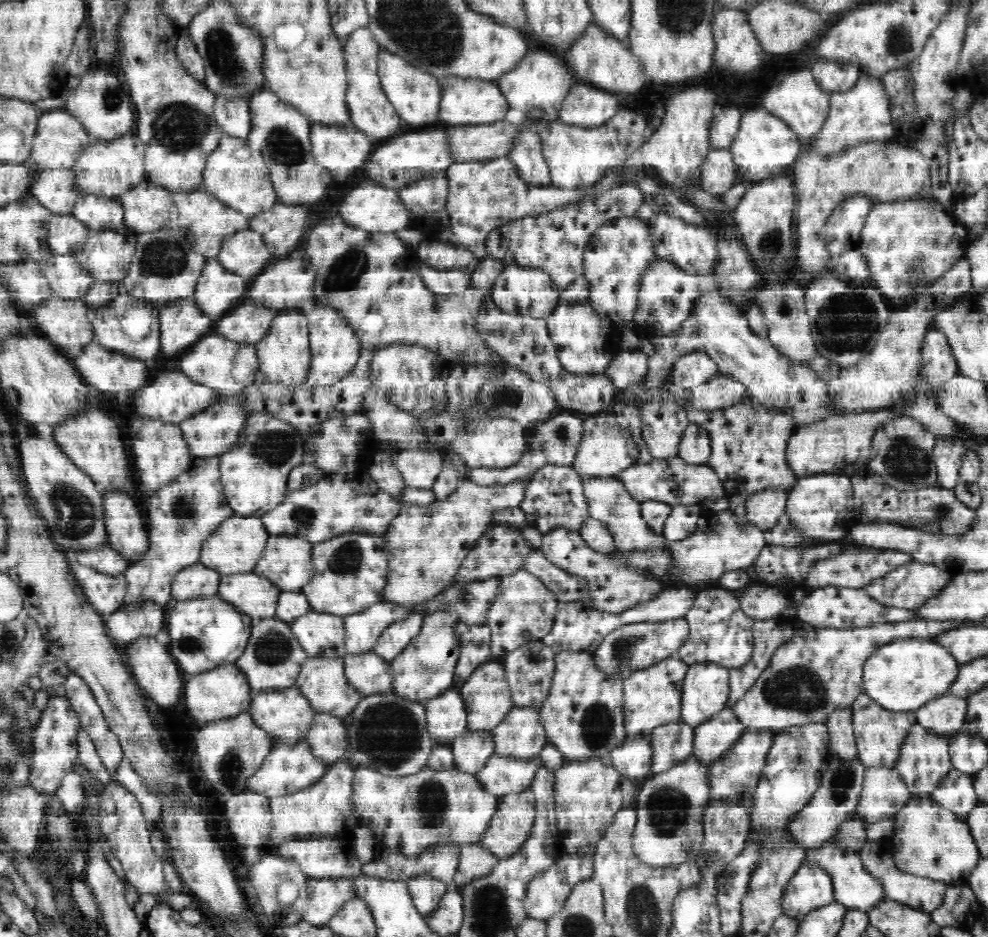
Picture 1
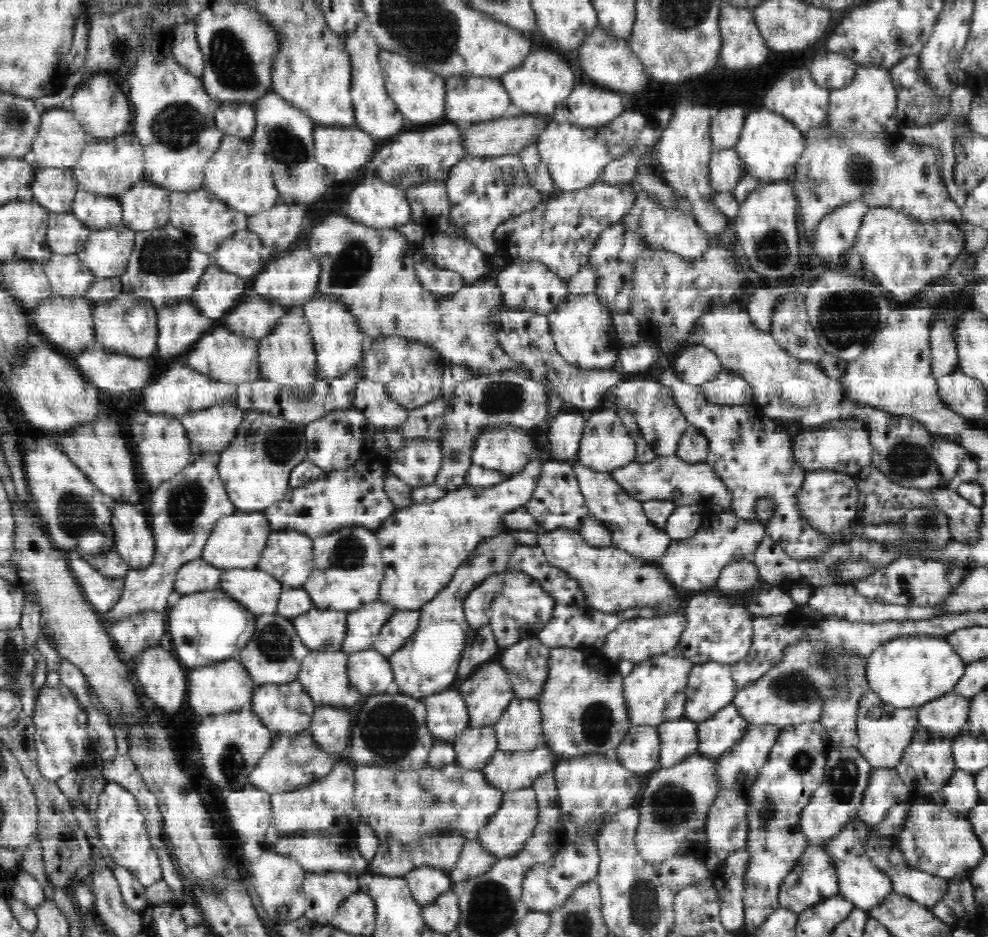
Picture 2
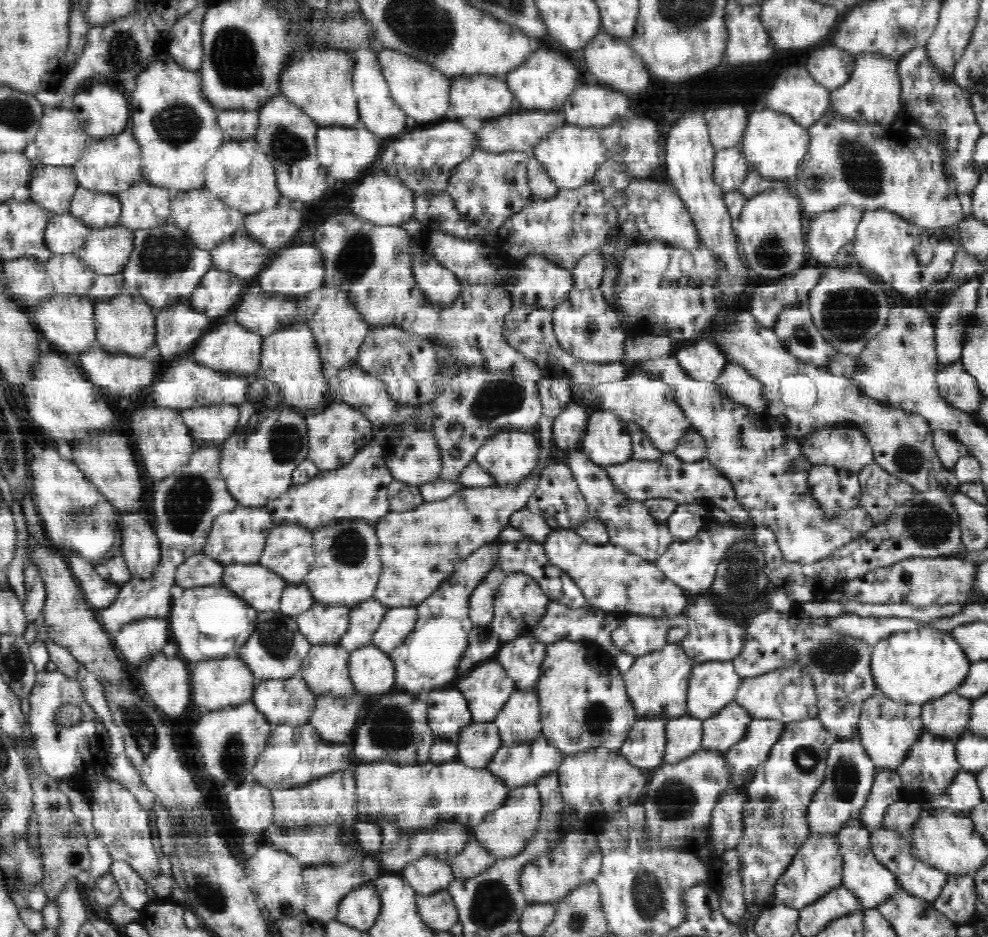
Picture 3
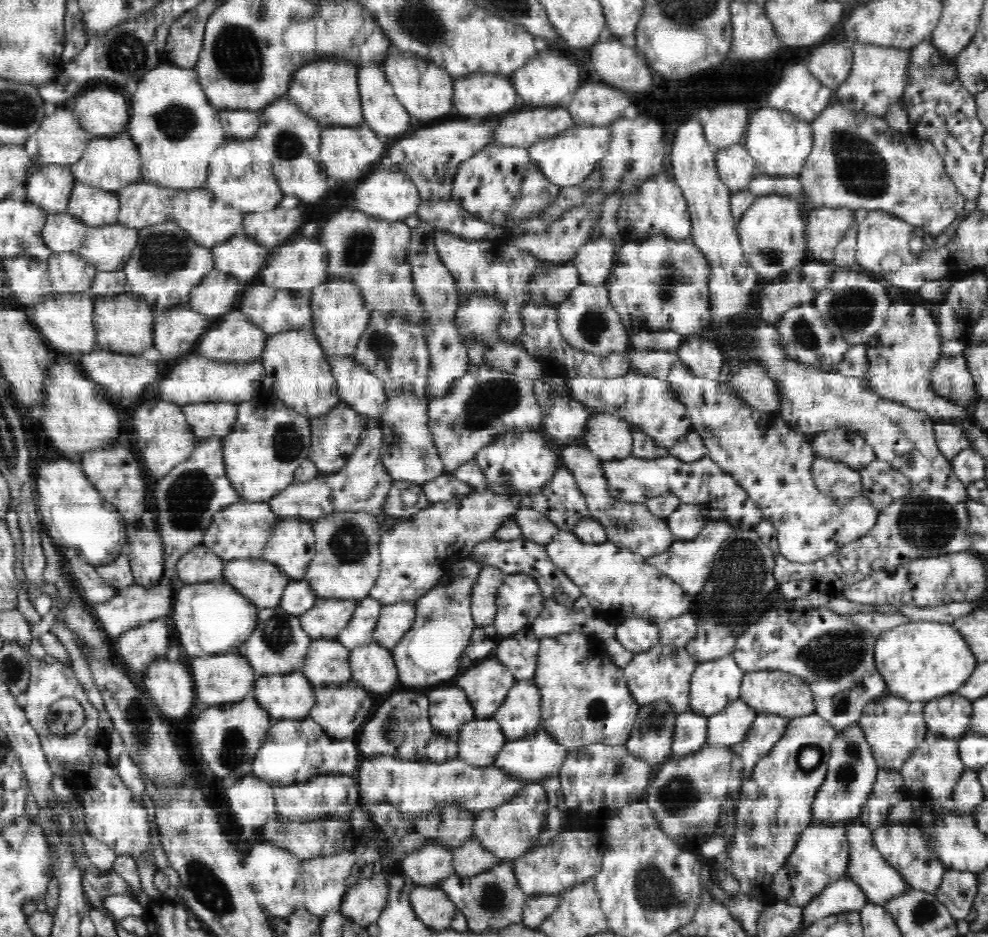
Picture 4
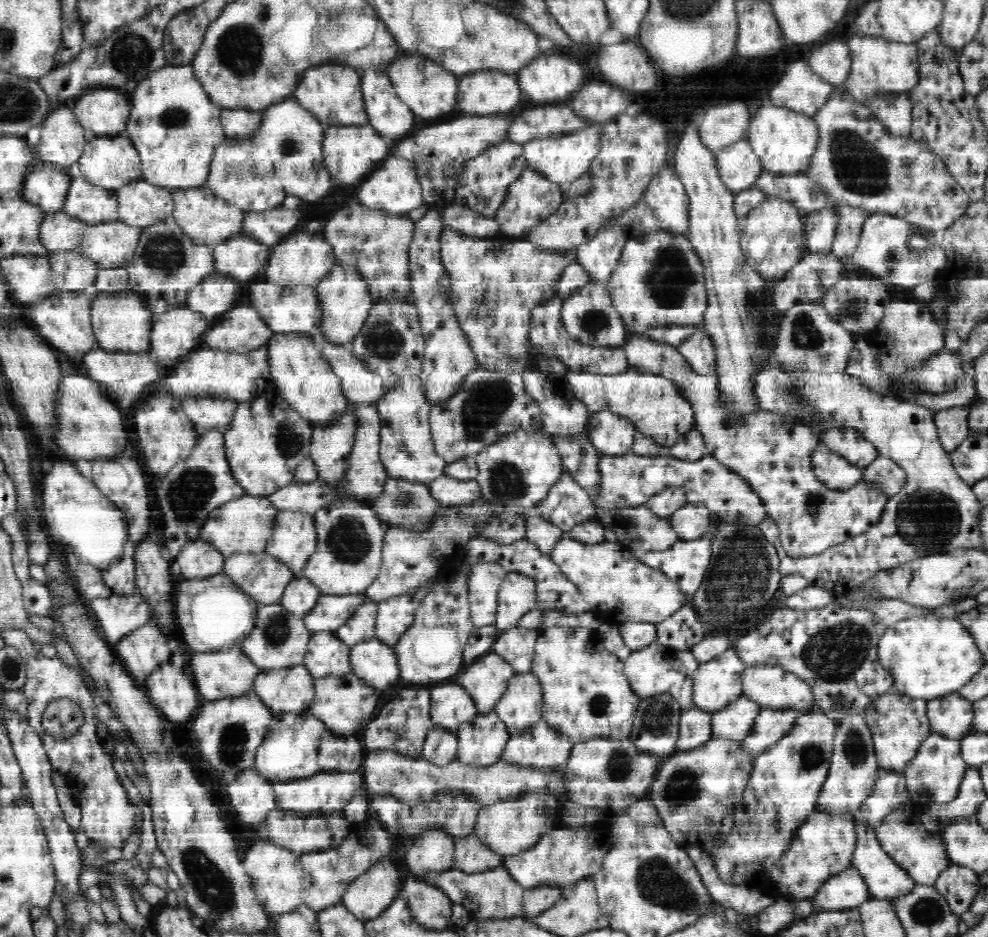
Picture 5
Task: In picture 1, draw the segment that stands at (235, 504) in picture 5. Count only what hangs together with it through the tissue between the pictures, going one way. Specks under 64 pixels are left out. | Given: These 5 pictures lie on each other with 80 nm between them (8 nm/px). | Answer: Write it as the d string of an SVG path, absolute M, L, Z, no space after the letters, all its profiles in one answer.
M233 514L220 523L218 529L211 534L202 545L199 562L212 570L218 571L221 578L232 574L252 573L257 562L262 558L269 532L258 515Z

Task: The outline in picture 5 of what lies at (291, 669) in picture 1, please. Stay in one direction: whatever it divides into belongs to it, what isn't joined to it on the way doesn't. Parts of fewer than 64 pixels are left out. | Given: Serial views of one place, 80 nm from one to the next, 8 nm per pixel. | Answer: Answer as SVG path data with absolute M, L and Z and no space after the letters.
M280 602L259 604L255 625L240 645L244 654L251 658L260 670L270 670L271 667L290 667L304 664L311 634L305 626L303 617L286 610Z

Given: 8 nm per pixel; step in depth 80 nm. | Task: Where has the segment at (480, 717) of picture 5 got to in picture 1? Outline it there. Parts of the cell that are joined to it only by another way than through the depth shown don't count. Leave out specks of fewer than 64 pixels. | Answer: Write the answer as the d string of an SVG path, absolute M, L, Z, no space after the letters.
M467 731L450 744L454 756L454 766L458 770L477 775L495 754L492 731Z

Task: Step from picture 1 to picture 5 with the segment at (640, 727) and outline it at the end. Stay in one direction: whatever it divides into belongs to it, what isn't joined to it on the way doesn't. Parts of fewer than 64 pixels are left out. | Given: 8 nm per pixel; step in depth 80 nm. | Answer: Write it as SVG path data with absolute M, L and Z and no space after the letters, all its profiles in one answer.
M658 642L650 643L640 650L631 651L623 663L630 686L641 700L666 692L673 695L682 710L694 709L693 680L700 663L691 651L666 648Z

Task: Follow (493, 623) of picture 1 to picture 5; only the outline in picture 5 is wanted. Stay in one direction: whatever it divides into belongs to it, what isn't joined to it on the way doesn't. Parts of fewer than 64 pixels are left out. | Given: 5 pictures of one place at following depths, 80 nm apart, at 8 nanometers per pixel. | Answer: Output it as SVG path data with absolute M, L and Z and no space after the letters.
M510 571L503 578L497 594L496 628L502 632L518 626L526 612L536 606L536 583L525 574Z

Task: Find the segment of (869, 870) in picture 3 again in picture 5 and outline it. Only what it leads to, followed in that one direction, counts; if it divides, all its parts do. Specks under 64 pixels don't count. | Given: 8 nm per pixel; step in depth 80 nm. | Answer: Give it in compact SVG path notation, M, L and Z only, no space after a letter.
M856 824L856 833L857 848L851 866L857 868L868 883L871 897L893 900L915 888L912 875L886 853L875 829Z

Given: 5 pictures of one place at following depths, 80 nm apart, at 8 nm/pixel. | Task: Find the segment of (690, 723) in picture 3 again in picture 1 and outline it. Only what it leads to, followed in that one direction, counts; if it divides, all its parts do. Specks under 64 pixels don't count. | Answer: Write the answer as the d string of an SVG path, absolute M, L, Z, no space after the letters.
M680 720L650 732L654 758L651 773L661 774L693 755L695 728Z

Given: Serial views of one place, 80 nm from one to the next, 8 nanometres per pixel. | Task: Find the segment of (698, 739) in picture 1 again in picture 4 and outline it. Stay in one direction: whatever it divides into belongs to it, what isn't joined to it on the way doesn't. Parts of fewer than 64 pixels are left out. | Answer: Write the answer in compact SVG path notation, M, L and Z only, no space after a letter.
M734 700L722 712L710 715L706 744L724 747L738 745L746 739L758 712L742 700Z

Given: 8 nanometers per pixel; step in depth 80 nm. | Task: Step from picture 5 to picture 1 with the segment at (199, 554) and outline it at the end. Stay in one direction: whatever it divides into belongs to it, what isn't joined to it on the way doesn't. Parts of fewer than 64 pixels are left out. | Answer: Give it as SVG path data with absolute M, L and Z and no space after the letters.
M194 563L180 570L173 578L171 597L180 601L188 598L198 598L202 595L217 594L221 574L202 563Z

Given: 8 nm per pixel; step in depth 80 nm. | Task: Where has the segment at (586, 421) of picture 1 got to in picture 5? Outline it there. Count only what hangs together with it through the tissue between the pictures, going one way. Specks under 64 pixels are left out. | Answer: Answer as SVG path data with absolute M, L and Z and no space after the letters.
M610 410L590 415L587 433L600 455L620 456L630 452L636 436L634 423Z

